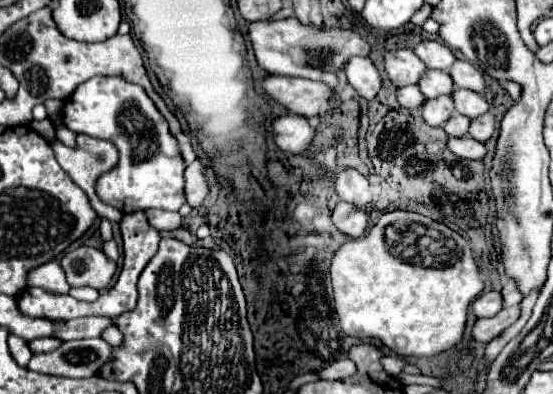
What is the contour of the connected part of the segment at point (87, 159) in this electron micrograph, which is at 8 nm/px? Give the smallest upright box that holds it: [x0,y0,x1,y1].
[51,135,121,221]

